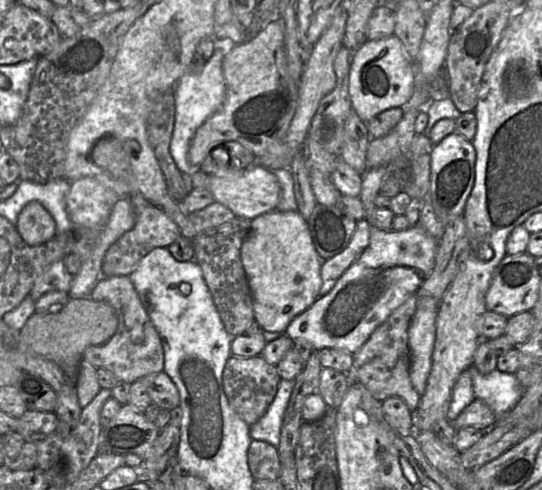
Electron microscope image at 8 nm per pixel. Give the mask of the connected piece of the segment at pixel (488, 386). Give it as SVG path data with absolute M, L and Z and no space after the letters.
M474 366L468 368L472 378L475 397L483 400L501 418L520 401L524 389L515 374L494 370L481 374Z

